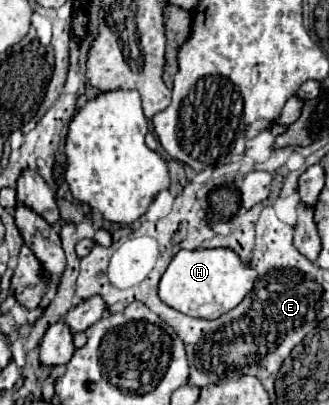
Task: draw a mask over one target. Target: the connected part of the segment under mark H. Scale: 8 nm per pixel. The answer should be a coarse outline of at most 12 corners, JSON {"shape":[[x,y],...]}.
{"shape":[[230,249],[178,251],[158,295],[172,309],[218,319],[256,273]]}

